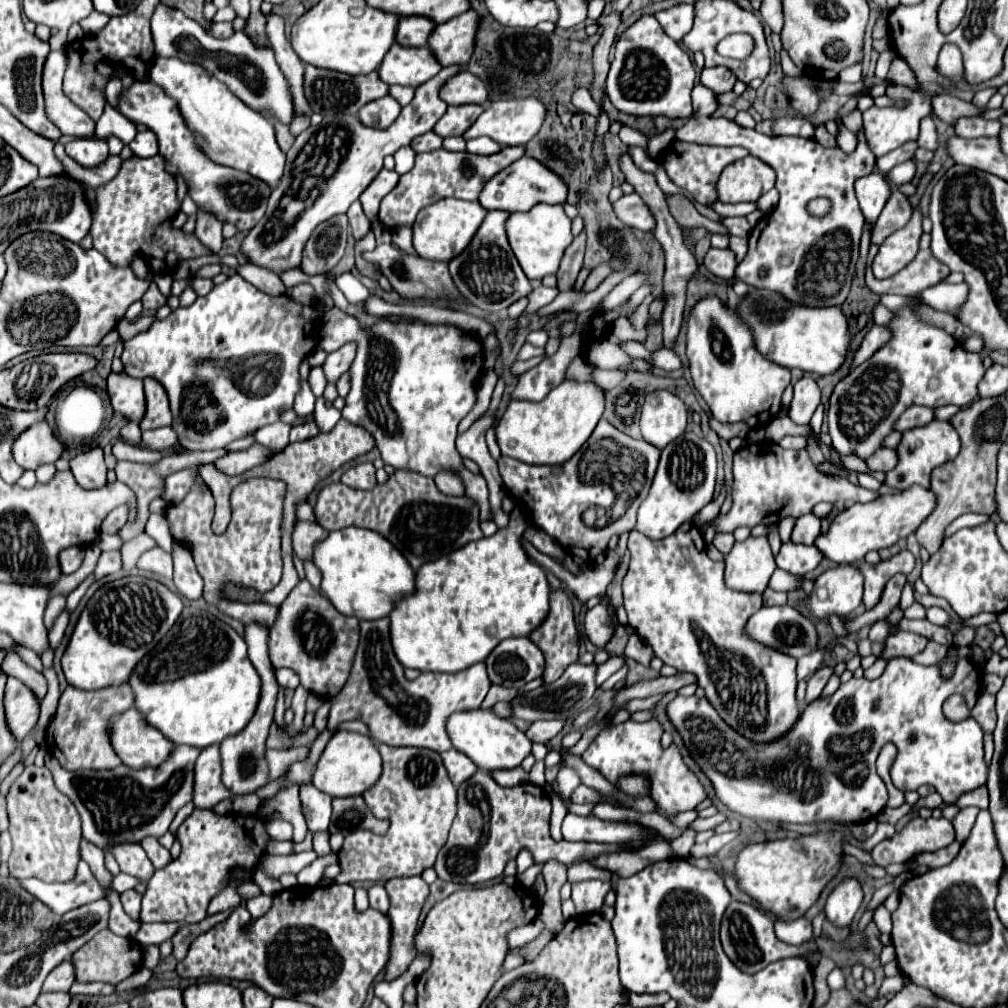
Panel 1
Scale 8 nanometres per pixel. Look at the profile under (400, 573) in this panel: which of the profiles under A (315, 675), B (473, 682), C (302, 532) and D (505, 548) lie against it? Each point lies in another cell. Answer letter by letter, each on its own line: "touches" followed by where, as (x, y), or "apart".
A: touches (336, 607)
B: touches (374, 619)
C: touches (317, 545)
D: touches (406, 596)

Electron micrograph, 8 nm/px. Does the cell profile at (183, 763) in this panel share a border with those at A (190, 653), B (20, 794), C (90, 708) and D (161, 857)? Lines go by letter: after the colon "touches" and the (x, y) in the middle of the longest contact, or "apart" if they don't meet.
A: touches (188, 745)
B: touches (66, 796)
C: touches (80, 769)
D: touches (149, 837)

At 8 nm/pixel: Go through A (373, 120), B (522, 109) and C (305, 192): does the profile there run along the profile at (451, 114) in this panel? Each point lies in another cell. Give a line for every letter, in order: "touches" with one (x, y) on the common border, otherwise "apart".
A: apart
B: touches (474, 121)
C: touches (439, 118)

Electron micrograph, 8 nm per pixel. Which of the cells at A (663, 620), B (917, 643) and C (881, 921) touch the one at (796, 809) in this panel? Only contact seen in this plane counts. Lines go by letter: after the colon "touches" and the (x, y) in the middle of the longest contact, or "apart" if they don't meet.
A: touches (744, 736)
B: touches (899, 656)
C: apart

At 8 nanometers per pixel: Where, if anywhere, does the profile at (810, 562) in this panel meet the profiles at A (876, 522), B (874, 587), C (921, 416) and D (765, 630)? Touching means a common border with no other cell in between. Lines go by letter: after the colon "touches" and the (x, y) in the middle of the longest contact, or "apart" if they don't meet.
A: touches (819, 549)
B: apart
C: apart
D: apart

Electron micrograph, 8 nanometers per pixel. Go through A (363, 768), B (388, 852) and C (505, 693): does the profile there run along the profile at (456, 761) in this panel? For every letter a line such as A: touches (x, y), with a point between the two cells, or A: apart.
A: apart
B: touches (446, 771)
C: apart

